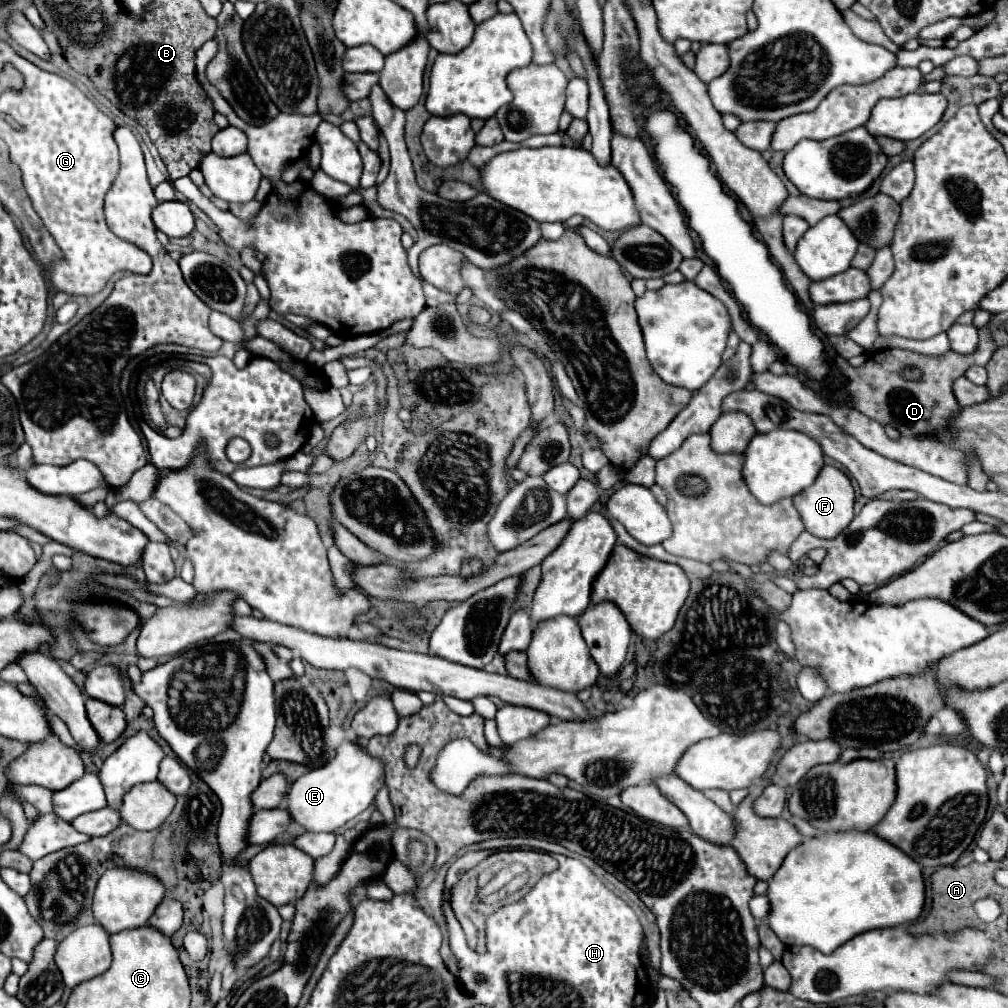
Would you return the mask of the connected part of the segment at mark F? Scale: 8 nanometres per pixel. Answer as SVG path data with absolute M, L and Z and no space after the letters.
M823 466L815 484L811 484L803 492L799 492L799 496L793 496L793 504L801 516L807 532L811 532L819 538L835 538L853 520L855 492L853 492L851 480L839 468Z

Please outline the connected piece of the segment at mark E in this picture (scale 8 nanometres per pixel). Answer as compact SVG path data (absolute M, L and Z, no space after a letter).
M343 740L337 748L337 756L323 768L311 770L297 778L287 794L291 820L303 826L307 832L335 832L357 814L361 814L383 786L385 772L379 758L369 756L355 740Z

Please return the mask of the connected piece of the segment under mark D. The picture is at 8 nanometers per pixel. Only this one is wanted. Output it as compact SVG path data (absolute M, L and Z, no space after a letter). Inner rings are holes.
M985 326L985 330L979 334L979 348L971 356L959 356L955 352L947 352L943 356L923 356L911 350L889 348L881 350L881 356L869 356L859 368L853 368L841 356L835 356L835 364L845 378L845 388L853 408L859 408L859 412L875 418L881 424L891 422L905 436L917 436L931 434L947 426L951 414L959 410L951 388L953 382L963 376L969 366L985 366L995 350L997 344L991 336L991 328ZM903 368L919 368L923 370L923 376L919 380L903 380Z

